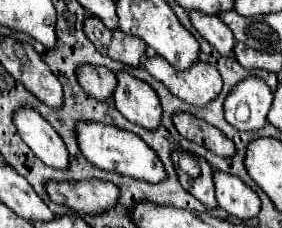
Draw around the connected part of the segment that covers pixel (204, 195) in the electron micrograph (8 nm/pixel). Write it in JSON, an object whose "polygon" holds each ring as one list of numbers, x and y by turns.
{"polygon":[[198,157,198,163,200,163,200,175,198,177,190,177,182,169,178,169,180,183,184,185,184,189,188,193,192,193,208,209,214,209,214,207,218,207,216,197,214,197,214,169,202,157]]}

